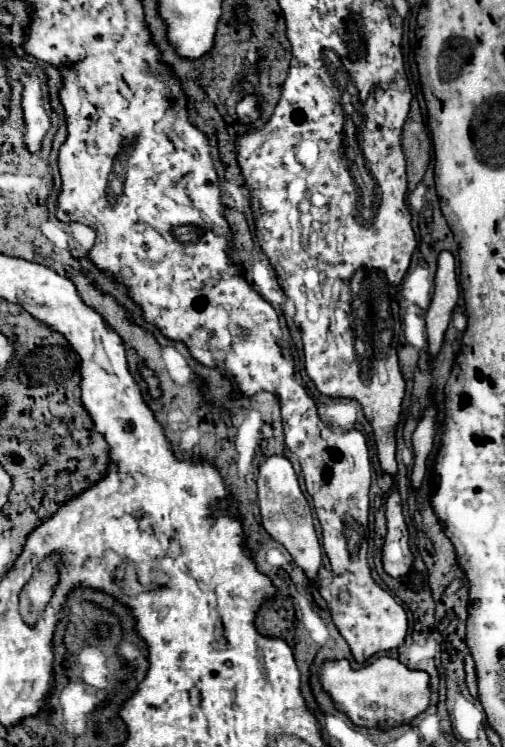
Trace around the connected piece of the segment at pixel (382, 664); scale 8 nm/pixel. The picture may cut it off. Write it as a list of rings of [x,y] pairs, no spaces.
[[[380,657],[372,665],[362,667],[358,671],[350,669],[346,659],[328,661],[320,667],[320,683],[322,689],[330,695],[334,707],[340,713],[346,713],[348,719],[366,729],[384,731],[390,727],[400,727],[402,723],[410,723],[414,717],[424,713],[430,707],[430,675],[422,669],[410,669],[392,657]]]

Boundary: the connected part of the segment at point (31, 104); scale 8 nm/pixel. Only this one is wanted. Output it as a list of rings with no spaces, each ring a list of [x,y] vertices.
[[[24,77],[24,123],[26,123],[26,147],[28,151],[38,151],[44,133],[50,127],[46,109],[42,107],[40,85],[34,77]]]

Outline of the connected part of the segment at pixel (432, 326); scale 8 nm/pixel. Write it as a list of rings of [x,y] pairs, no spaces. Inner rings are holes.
[[[442,251],[438,257],[438,271],[436,271],[436,281],[434,281],[432,303],[426,313],[430,355],[436,355],[440,351],[444,331],[450,323],[456,301],[458,301],[458,279],[456,279],[454,257],[450,251]]]

